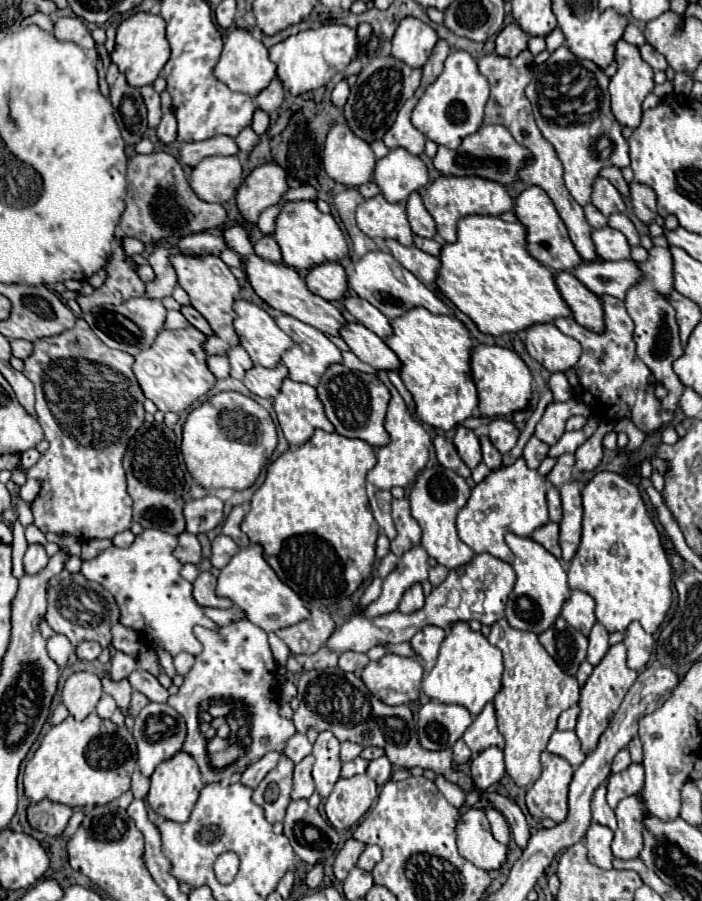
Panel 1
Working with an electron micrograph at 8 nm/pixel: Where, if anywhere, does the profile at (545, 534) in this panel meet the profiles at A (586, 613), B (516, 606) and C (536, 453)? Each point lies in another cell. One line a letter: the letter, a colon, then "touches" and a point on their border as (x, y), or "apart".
A: apart
B: touches (545, 549)
C: apart

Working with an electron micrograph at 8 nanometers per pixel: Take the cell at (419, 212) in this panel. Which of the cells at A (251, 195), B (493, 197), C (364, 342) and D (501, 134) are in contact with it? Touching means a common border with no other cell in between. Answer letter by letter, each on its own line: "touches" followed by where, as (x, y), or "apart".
A: apart
B: touches (429, 215)
C: apart
D: apart

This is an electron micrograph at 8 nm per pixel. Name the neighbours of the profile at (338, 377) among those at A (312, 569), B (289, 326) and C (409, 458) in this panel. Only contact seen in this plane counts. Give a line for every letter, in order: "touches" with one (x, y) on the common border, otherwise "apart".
A: touches (356, 438)
B: touches (325, 371)
C: touches (386, 411)

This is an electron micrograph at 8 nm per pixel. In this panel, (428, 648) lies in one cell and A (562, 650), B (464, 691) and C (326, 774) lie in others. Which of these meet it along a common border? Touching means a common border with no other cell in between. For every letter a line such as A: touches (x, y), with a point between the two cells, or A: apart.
A: apart
B: touches (438, 652)
C: apart

